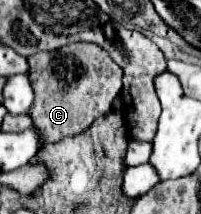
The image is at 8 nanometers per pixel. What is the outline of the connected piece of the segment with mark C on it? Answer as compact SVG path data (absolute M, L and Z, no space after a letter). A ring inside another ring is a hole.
M76 42L54 52L38 52L28 58L30 84L34 88L34 104L30 116L46 138L46 142L58 142L66 136L76 136L92 126L96 118L114 112L114 98L122 90L122 68L110 60L110 54L92 42ZM68 58L74 60L74 76L68 80L64 72ZM58 60L62 66L56 66Z

